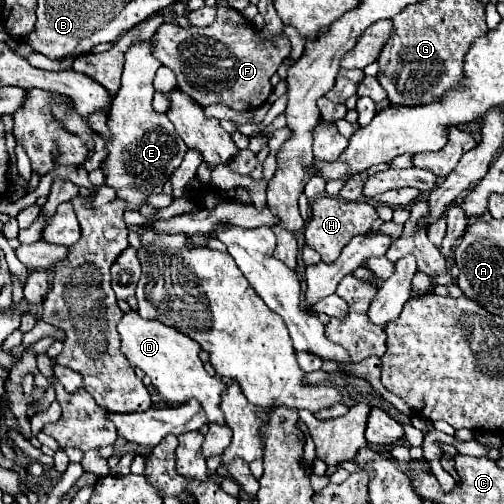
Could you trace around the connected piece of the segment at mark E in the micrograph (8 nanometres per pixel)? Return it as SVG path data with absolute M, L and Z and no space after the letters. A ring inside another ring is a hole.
M133 39L133 45L125 53L121 89L111 101L107 123L111 129L111 139L107 141L109 157L103 169L107 175L107 185L117 189L117 197L127 203L127 209L139 209L143 201L153 193L153 189L181 165L187 153L187 145L175 133L169 117L155 113L151 105L155 93L153 77L159 67L161 63L157 63L157 59L153 57L153 39Z

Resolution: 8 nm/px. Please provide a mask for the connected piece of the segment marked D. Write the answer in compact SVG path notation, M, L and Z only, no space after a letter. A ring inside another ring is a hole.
M137 311L125 313L117 325L117 331L121 335L123 355L129 359L129 363L133 367L139 367L141 371L145 371L145 375L151 377L153 387L165 399L177 401L177 403L197 399L203 405L203 411L207 413L211 423L225 423L219 405L221 405L221 393L227 385L221 379L211 377L205 371L203 361L199 359L201 347L197 347L197 343L193 343L193 339L189 339L187 335L181 335L181 331L177 331L165 323L141 319L141 315Z

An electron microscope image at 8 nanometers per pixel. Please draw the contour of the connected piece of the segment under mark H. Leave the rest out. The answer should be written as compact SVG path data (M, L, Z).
M319 195L311 203L311 221L305 227L305 245L317 251L321 255L321 261L333 263L339 257L341 249L349 243L349 239L359 233L367 233L375 219L377 219L377 211L371 203L365 203L365 201L347 203L327 195Z

